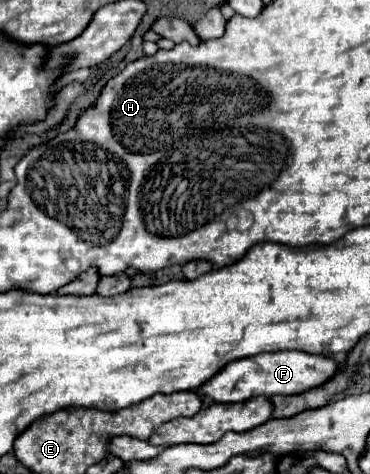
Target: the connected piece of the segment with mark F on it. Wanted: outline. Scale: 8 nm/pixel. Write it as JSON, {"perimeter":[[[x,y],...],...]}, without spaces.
{"perimeter":[[[277,351],[277,353],[261,353],[257,357],[237,359],[225,369],[221,369],[211,381],[207,381],[199,393],[209,395],[211,399],[222,403],[241,403],[251,397],[272,397],[274,395],[297,395],[315,385],[323,385],[337,373],[339,365],[325,355],[309,355],[301,351]]]}

